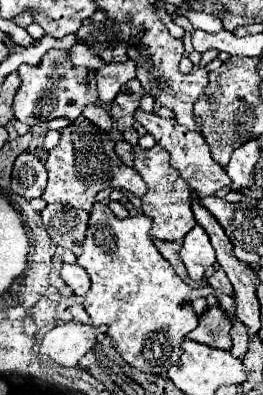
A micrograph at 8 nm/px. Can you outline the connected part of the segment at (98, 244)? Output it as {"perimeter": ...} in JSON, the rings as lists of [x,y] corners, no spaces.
{"perimeter":[[[100,201],[94,203],[88,219],[88,231],[84,241],[84,253],[78,257],[78,265],[84,267],[92,279],[90,293],[84,297],[84,309],[88,311],[92,325],[106,325],[110,339],[114,341],[116,351],[122,355],[126,363],[130,363],[138,371],[148,371],[166,377],[166,369],[176,363],[182,355],[182,339],[196,329],[198,315],[192,309],[192,301],[198,297],[213,294],[218,297],[219,305],[224,311],[229,311],[235,304],[232,296],[228,296],[212,287],[192,289],[188,287],[170,267],[170,263],[160,255],[156,245],[150,239],[152,219],[146,215],[118,219],[114,213]]]}

